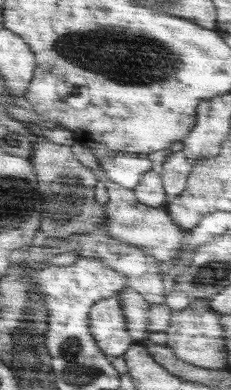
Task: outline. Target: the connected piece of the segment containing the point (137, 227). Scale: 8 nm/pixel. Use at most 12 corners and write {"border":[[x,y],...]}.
{"border":[[80,141],[70,146],[107,189],[102,226],[159,262],[184,247],[165,207],[148,207],[110,181]]}

